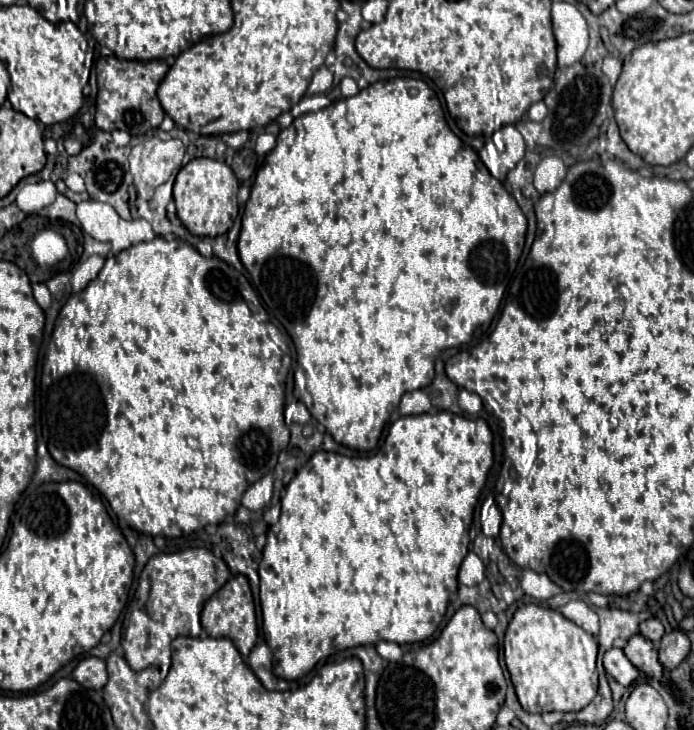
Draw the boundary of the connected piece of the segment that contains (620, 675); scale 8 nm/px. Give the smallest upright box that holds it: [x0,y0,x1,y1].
[604,647,638,687]

